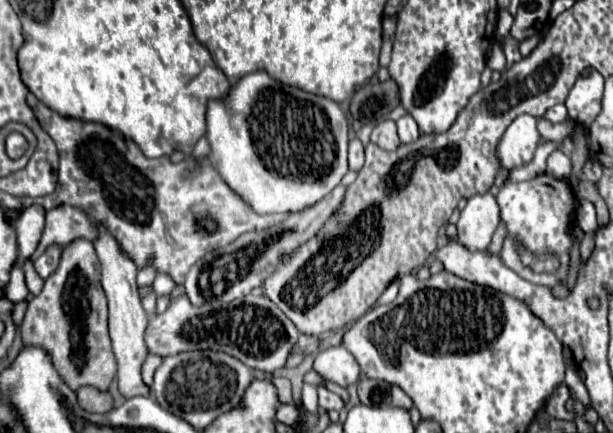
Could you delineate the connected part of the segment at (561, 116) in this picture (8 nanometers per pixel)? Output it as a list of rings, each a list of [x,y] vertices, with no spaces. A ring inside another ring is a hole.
[[[556,104],[556,108],[550,108],[546,112],[546,118],[550,122],[566,122],[568,120],[568,110],[566,110],[564,104]]]

